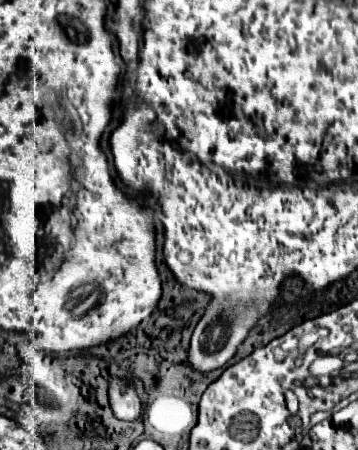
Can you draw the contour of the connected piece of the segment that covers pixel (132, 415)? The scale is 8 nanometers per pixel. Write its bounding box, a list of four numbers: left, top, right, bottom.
[108,378,142,422]

